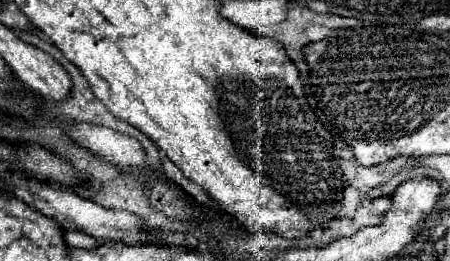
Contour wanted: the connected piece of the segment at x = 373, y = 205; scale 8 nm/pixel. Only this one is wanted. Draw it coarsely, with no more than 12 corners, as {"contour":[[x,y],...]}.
{"contour":[[390,198],[360,206],[354,216],[357,229],[378,225],[391,206]]}

